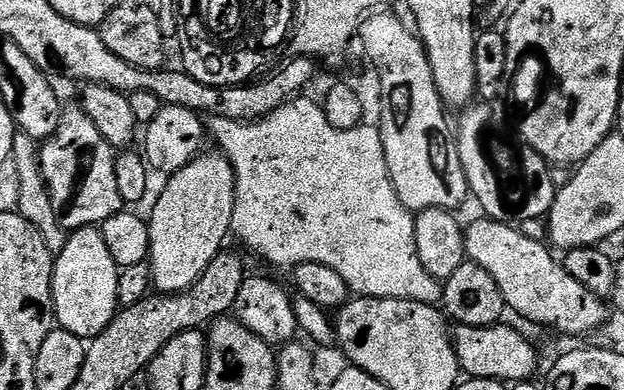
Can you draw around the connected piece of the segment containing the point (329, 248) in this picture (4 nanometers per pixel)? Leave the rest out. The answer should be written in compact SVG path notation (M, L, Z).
M298 96L290 99L289 102L283 103L279 108L274 109L270 114L266 114L265 117L258 119L252 123L239 123L234 120L228 120L226 117L216 117L210 118L207 121L206 127L211 139L220 146L221 153L229 160L231 168L234 172L234 202L233 202L233 214L232 220L230 221L230 229L233 237L237 237L242 243L246 244L254 253L258 254L260 257L264 258L268 263L278 266L280 268L287 268L287 270L293 270L295 267L299 266L300 263L320 263L324 264L325 267L332 268L337 272L343 280L346 281L346 286L349 288L351 295L361 296L364 298L399 298L400 300L412 300L413 302L428 302L431 304L438 304L442 301L442 292L444 289L443 283L438 280L427 281L424 277L424 271L422 265L420 264L418 253L416 252L416 232L415 232L415 222L414 214L407 209L405 205L399 200L395 194L394 185L391 184L390 173L387 171L387 160L384 156L384 148L382 142L382 134L379 132L375 125L363 124L357 126L355 129L336 129L332 125L328 124L327 117L324 116L321 105L315 100L312 101L308 98L302 98L306 96Z

